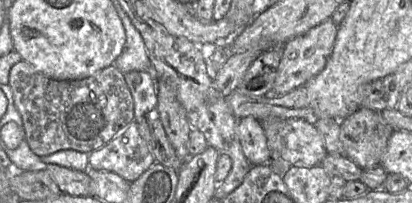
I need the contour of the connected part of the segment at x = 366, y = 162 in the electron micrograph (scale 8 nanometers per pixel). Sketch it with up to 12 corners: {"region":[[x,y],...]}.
{"region":[[359,108],[340,121],[344,155],[380,166],[394,131],[380,112]]}

